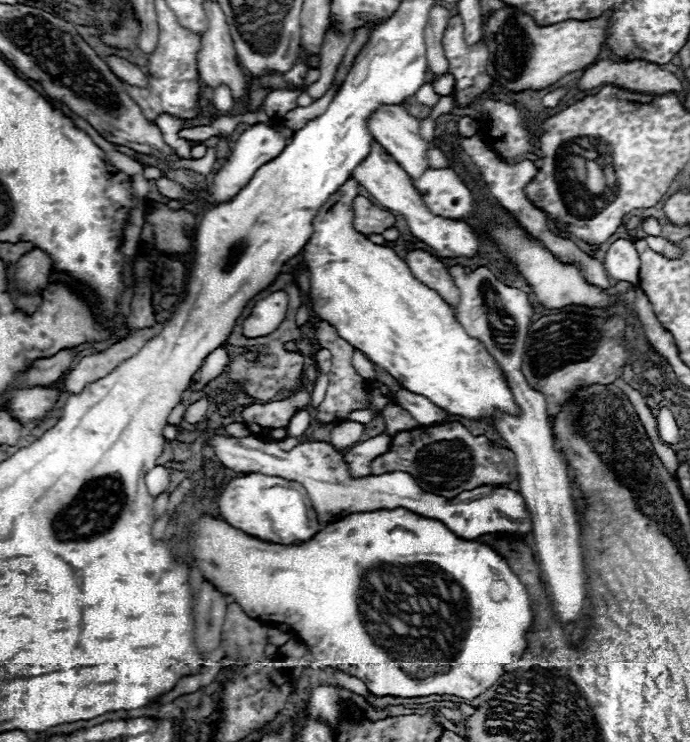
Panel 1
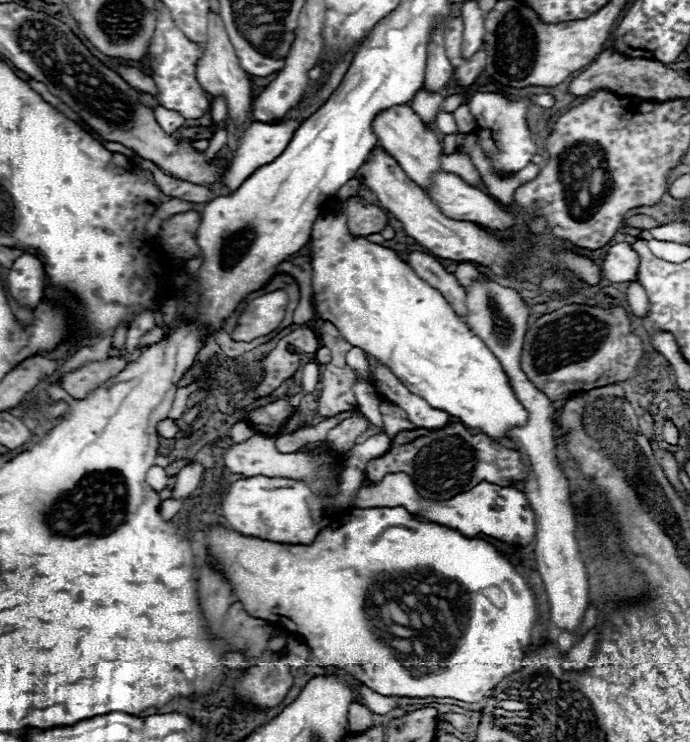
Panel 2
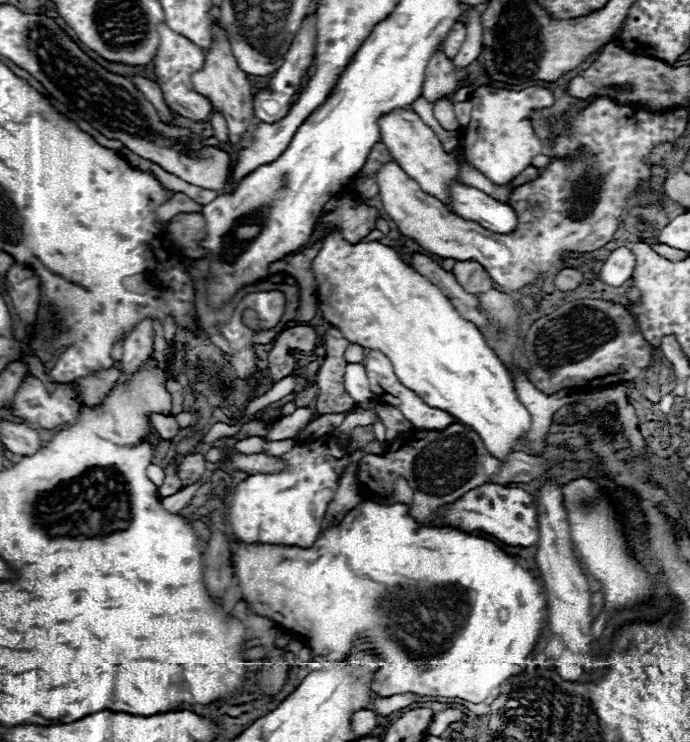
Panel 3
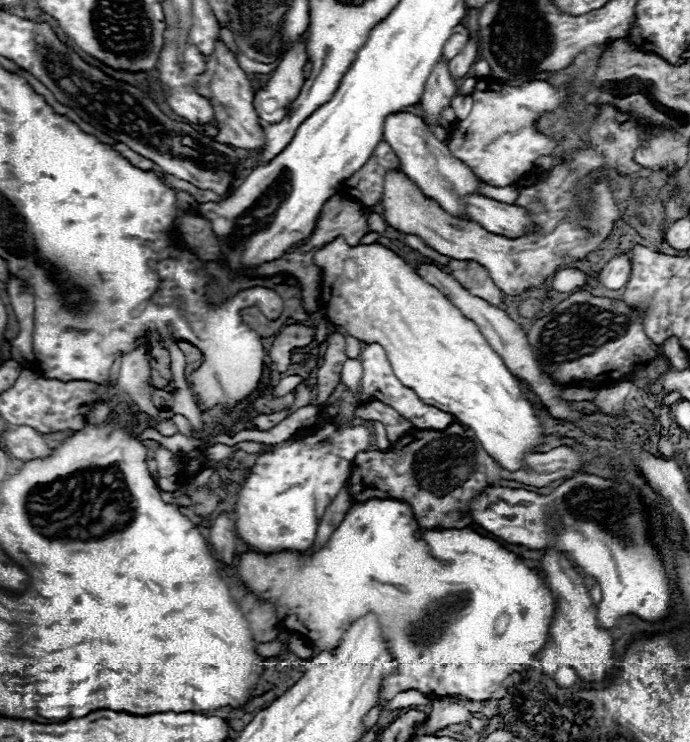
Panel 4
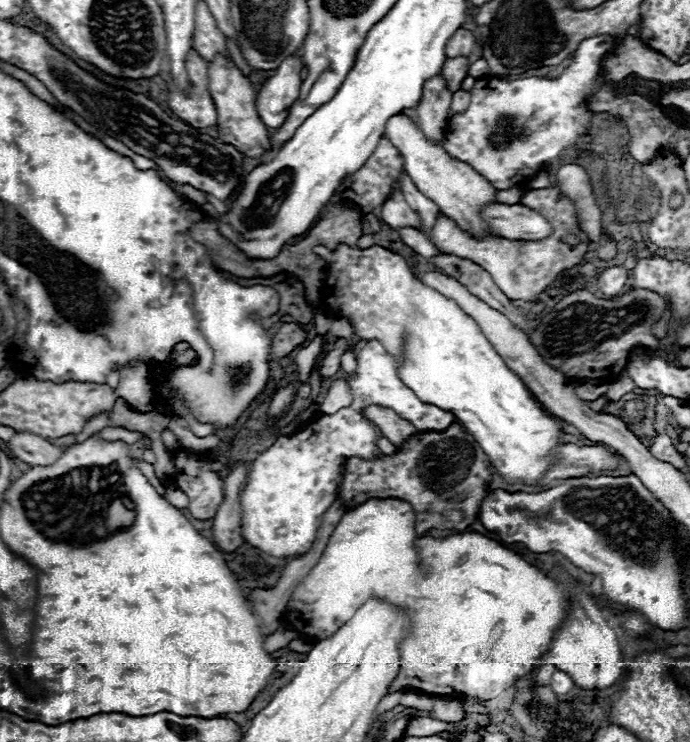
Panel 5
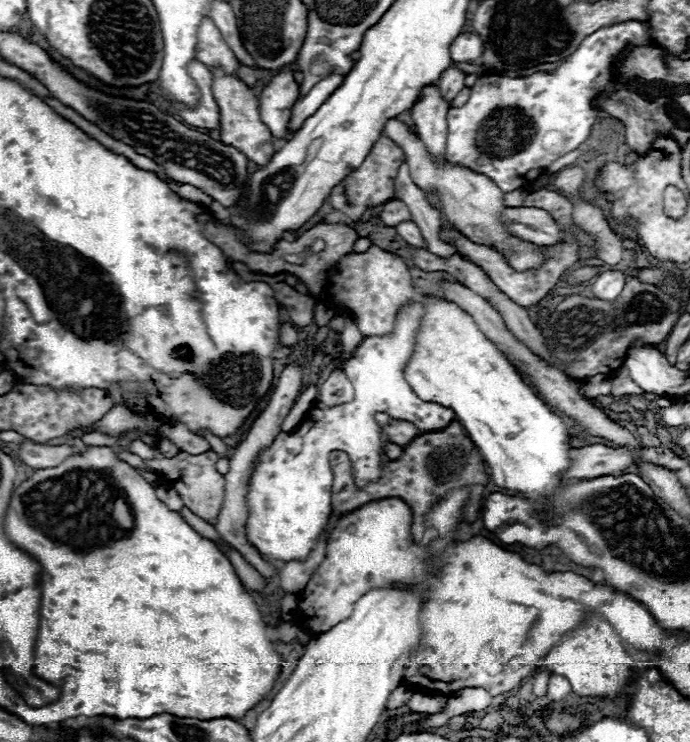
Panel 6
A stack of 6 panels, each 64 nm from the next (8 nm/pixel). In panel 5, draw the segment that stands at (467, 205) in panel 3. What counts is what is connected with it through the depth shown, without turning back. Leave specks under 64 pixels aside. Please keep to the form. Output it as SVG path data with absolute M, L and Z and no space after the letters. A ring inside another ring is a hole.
M488 204L480 216L494 234L508 240L542 240L552 234L548 220L522 204Z

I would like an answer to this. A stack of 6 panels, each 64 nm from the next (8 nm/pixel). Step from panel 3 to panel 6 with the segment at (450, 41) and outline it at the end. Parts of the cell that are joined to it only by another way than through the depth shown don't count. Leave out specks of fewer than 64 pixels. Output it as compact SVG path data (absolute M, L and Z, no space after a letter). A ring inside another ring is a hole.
M462 32L450 44L450 56L454 62L476 62L484 52L482 40L476 34Z

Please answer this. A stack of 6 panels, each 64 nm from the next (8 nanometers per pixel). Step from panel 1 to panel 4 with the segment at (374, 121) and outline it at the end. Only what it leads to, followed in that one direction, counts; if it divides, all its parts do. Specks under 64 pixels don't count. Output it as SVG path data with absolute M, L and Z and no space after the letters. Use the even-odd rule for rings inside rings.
M394 112L394 116L386 118L382 138L390 144L394 154L400 160L400 170L418 184L418 188L434 198L448 214L456 218L466 218L464 214L464 196L478 192L478 178L474 172L462 164L458 158L450 154L450 150L426 128L424 120L410 112Z

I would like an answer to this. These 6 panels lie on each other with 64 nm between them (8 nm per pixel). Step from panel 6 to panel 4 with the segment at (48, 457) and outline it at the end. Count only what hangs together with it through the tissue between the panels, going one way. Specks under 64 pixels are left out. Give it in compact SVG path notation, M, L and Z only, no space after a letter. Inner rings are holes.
M16 426L12 430L6 430L4 444L8 452L20 460L34 460L50 454L50 448L44 442L42 434L30 426Z

